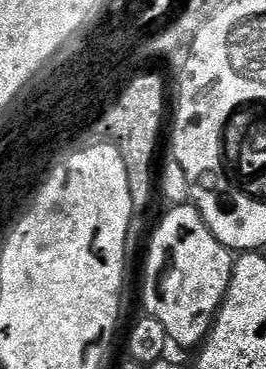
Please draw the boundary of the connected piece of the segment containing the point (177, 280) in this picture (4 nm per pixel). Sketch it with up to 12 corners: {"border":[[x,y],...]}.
{"border":[[196,206],[149,238],[144,313],[174,347],[200,347],[235,254]]}

